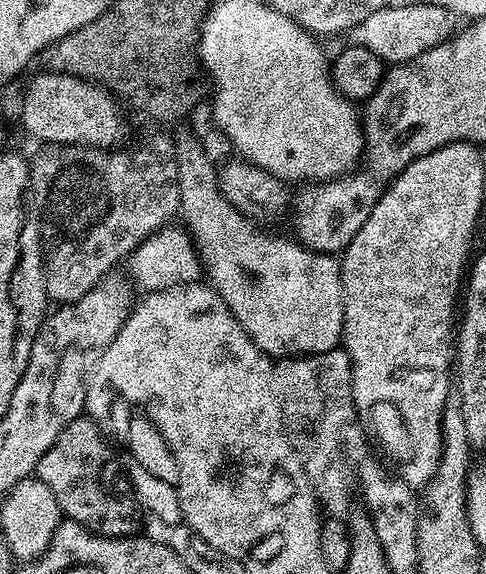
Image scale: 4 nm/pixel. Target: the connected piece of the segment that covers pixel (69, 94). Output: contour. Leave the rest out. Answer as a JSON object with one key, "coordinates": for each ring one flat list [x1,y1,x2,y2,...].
{"coordinates":[[39,72,21,95,23,126,43,144,111,148,123,138,123,110,110,90,84,78]]}

